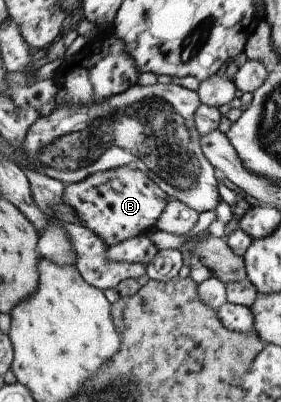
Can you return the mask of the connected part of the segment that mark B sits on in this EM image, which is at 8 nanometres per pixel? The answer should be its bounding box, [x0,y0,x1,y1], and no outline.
[61,163,169,247]

